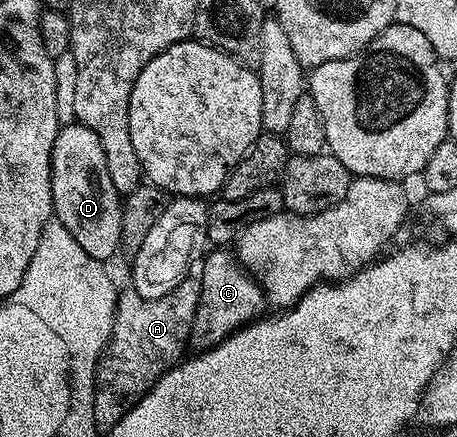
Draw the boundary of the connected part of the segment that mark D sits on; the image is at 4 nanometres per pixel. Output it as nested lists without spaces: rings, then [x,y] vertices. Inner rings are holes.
[[[76,123],[60,128],[51,152],[51,208],[69,235],[73,235],[93,259],[106,262],[107,257],[120,252],[123,239],[121,195],[117,187],[113,187],[113,179],[109,179],[101,139],[89,131],[89,127]]]

